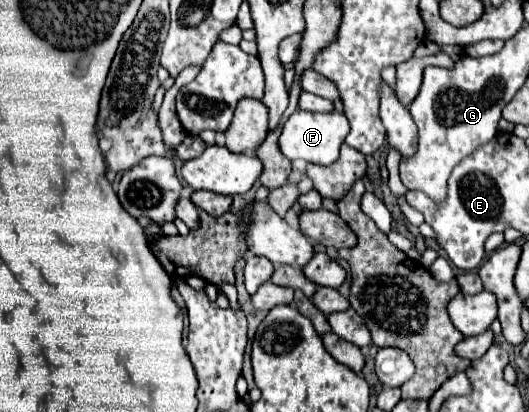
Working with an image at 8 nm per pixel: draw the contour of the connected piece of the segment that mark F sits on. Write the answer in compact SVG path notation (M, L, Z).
M297 110L295 114L289 116L289 120L283 124L283 132L279 138L281 152L289 160L303 158L311 164L323 164L329 166L339 158L339 148L345 142L345 136L349 134L349 122L345 114L331 112L331 114L313 114L305 110Z

